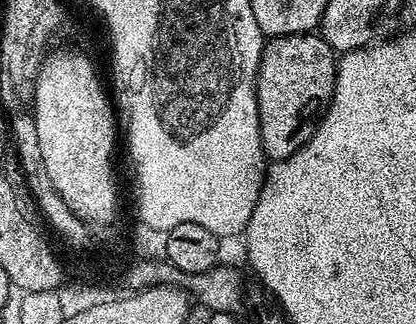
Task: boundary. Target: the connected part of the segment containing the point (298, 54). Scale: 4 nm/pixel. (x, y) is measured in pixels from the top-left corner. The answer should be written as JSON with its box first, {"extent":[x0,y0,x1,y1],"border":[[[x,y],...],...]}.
{"extent":[256,33,337,160],"border":[[[319,33],[269,38],[256,74],[260,144],[269,160],[288,159],[310,141],[336,88],[337,52]]]}

